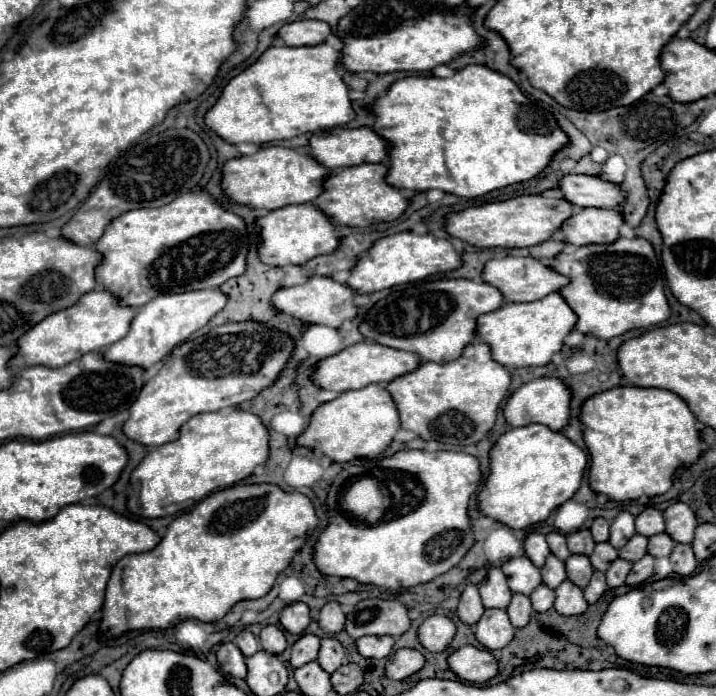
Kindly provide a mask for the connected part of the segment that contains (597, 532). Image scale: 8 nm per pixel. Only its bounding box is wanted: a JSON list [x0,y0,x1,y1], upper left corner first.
[590,518,608,542]

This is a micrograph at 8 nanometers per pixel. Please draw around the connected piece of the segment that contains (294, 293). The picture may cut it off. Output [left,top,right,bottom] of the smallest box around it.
[272,276,358,328]

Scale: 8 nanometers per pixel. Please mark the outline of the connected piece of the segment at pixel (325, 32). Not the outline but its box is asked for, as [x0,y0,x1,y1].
[280,20,330,46]

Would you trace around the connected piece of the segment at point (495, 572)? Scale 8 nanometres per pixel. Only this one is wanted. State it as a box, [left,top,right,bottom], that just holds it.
[478,566,512,608]

